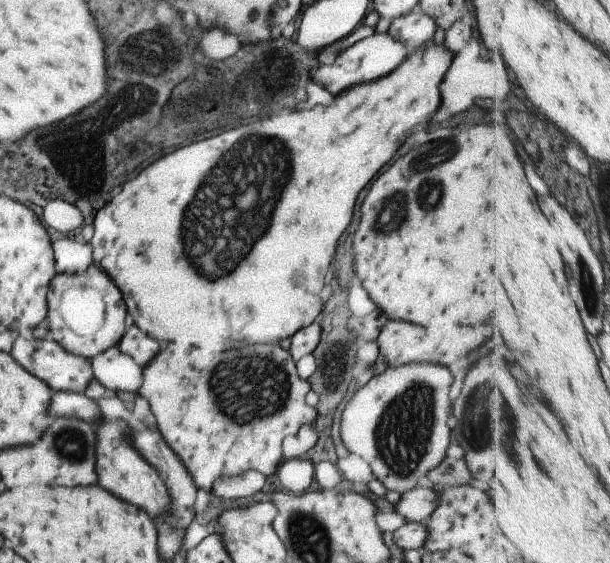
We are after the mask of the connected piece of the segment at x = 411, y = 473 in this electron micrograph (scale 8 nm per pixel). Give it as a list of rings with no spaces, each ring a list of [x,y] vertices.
[[[412,362],[398,368],[388,366],[384,372],[374,375],[366,385],[358,389],[347,402],[341,418],[340,436],[346,449],[361,456],[371,467],[376,479],[387,490],[400,495],[416,488],[418,479],[440,465],[446,448],[450,446],[452,429],[448,425],[451,406],[450,386],[452,374],[444,366],[426,362]]]

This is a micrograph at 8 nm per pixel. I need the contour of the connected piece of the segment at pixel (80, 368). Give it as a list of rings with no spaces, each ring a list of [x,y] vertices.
[[[18,335],[15,337],[10,354],[22,368],[26,368],[30,374],[38,376],[54,391],[82,393],[90,380],[94,378],[90,358],[82,358],[82,356],[76,356],[72,352],[66,352],[56,340],[50,337],[45,339],[33,337],[27,340]]]

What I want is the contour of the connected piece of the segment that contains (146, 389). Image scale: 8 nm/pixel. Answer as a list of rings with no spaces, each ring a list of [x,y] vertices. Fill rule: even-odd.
[[[168,344],[144,370],[144,386],[140,388],[140,394],[148,400],[160,434],[164,438],[172,438],[166,442],[180,456],[196,486],[211,494],[212,486],[220,478],[240,476],[246,470],[258,470],[265,477],[276,473],[284,460],[284,438],[296,436],[302,426],[313,424],[317,416],[317,410],[306,404],[306,394],[310,392],[309,380],[300,378],[290,352],[268,344],[244,346],[240,350],[212,356],[210,368],[198,370],[194,378],[188,378],[188,372],[184,372],[184,378],[178,378],[178,372],[184,366],[182,356],[184,350],[180,350],[178,344]]]

